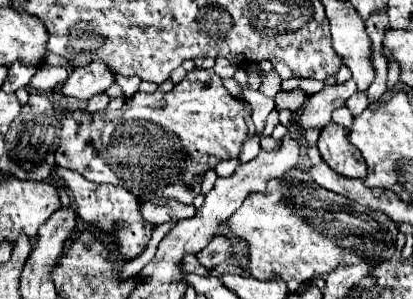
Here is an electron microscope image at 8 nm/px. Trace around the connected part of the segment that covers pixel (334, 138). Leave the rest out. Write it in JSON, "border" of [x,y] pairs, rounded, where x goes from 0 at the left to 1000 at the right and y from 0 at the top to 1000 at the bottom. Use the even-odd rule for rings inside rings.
{"border":[[[814,411],[780,425],[770,505],[785,545],[818,585],[852,599],[886,592],[886,538],[877,538],[877,512],[867,512],[867,498],[857,498],[857,485],[847,485],[847,472],[838,465],[838,425]]]}

